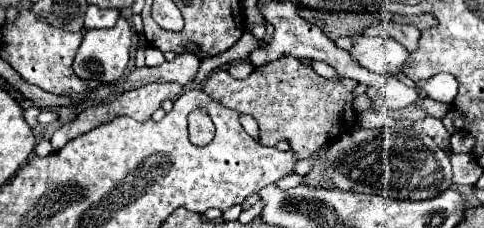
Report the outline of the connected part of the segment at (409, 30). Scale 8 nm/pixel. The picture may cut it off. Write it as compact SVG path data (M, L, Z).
M379 23L379 27L369 27L369 29L367 29L367 35L371 35L371 37L375 37L375 35L389 37L389 39L399 41L407 51L415 51L415 49L419 47L421 31L419 31L417 27L411 27L411 25Z

